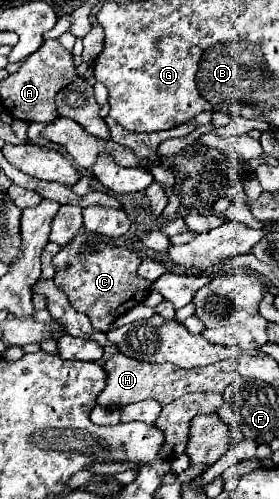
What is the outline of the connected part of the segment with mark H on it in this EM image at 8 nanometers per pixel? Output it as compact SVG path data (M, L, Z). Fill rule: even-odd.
M117 352L105 362L107 370L107 386L99 394L97 404L101 406L127 406L133 402L141 402L147 398L159 400L161 404L173 402L177 396L183 396L187 392L221 392L225 390L233 380L237 380L237 372L231 370L225 362L215 362L203 368L191 368L183 370L175 364L147 364L135 358L127 358L125 354Z

